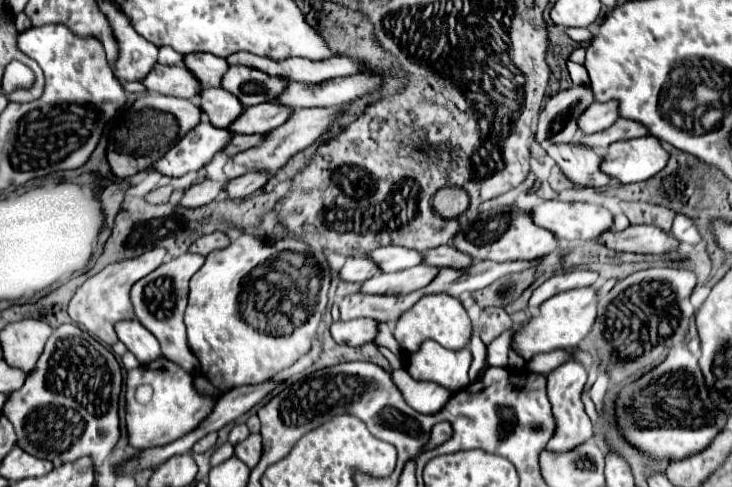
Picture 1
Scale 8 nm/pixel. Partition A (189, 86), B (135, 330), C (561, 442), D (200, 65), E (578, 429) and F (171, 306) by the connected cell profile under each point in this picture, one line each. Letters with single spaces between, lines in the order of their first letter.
A
B
C E
D
F

